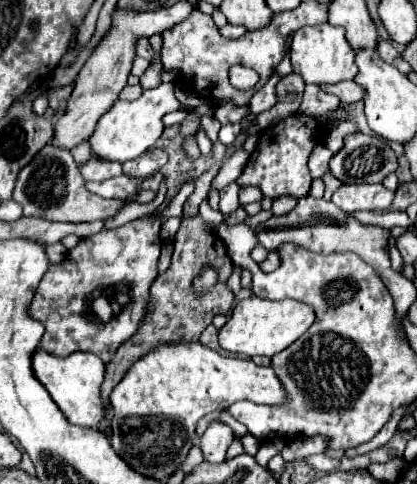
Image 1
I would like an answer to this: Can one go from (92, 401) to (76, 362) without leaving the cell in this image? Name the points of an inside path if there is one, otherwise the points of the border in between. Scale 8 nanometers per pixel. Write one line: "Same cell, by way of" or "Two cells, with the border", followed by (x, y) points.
Same cell, by way of (89, 386)

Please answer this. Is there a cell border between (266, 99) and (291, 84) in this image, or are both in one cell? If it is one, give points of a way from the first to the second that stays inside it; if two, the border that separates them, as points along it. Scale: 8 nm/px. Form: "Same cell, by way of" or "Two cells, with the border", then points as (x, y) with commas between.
Two cells, with the border (256, 116), (260, 115), (261, 113), (264, 113), (265, 111), (268, 111), (269, 109), (272, 109), (277, 104), (278, 99), (275, 91), (277, 79)

